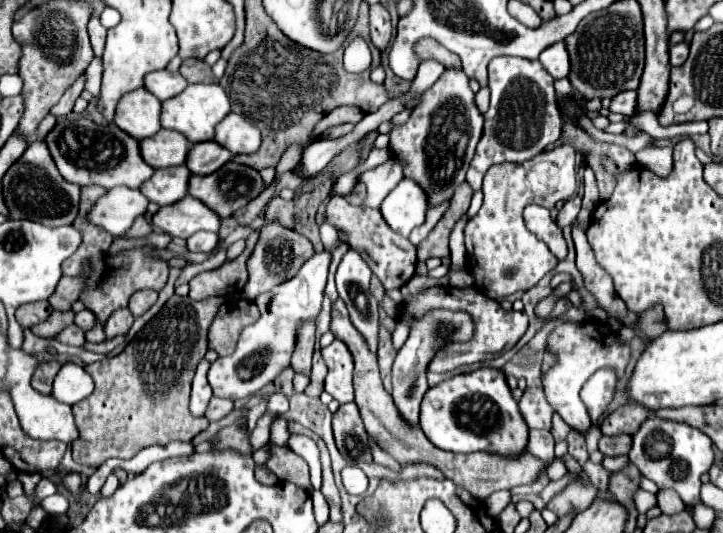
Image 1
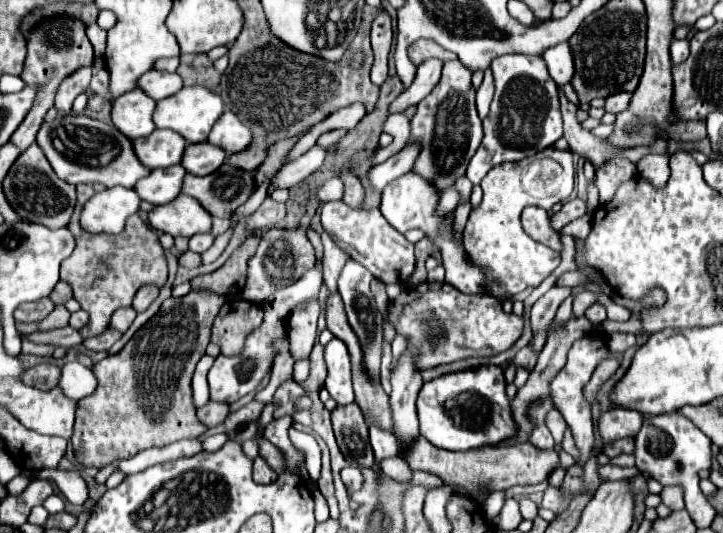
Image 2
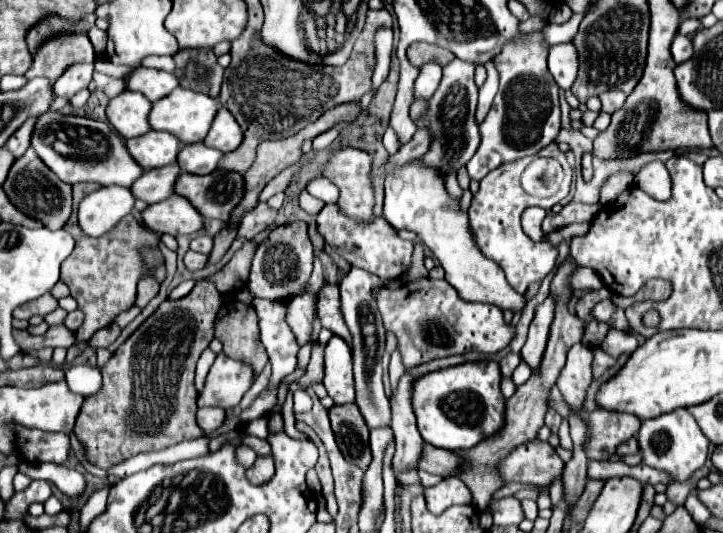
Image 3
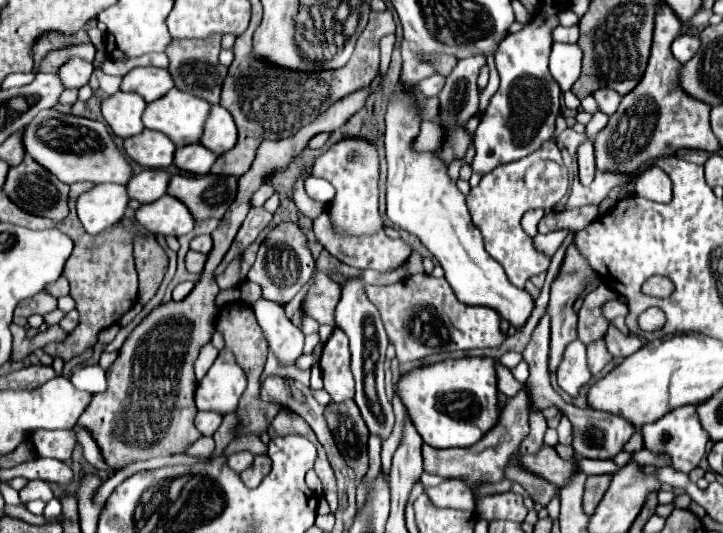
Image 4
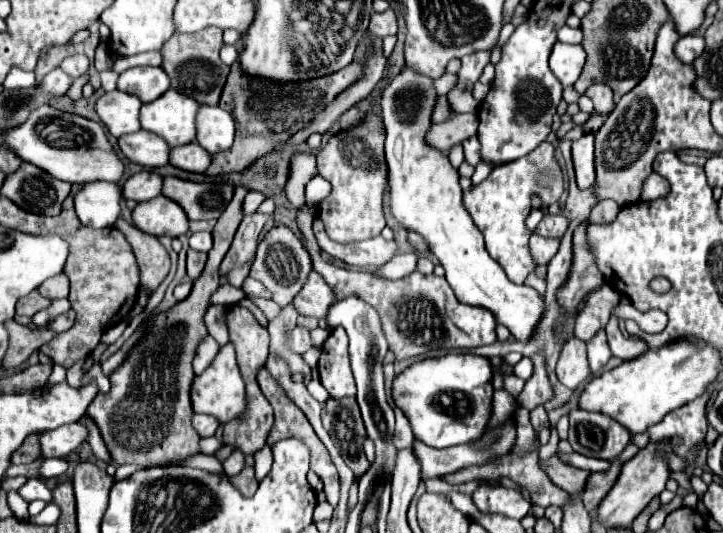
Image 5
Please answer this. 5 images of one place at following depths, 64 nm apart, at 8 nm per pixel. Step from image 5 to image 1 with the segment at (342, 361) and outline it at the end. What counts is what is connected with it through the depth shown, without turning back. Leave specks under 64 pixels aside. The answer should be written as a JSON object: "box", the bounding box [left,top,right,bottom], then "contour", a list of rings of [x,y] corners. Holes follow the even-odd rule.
{"box":[322,340,354,404],"contour":[[[334,340],[328,348],[322,348],[322,358],[328,366],[324,390],[332,394],[340,404],[354,400],[354,358],[342,340]]]}

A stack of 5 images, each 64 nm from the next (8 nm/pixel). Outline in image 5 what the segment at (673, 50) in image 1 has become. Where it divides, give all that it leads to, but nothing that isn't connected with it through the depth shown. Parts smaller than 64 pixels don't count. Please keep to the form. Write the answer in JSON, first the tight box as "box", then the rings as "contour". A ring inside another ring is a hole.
{"box":[674,34,704,64],"contour":[[[694,34],[682,36],[682,38],[676,42],[676,46],[674,46],[676,56],[678,56],[684,64],[692,64],[692,60],[702,54],[702,50],[704,50],[704,38],[702,38],[702,36],[694,36]]]}

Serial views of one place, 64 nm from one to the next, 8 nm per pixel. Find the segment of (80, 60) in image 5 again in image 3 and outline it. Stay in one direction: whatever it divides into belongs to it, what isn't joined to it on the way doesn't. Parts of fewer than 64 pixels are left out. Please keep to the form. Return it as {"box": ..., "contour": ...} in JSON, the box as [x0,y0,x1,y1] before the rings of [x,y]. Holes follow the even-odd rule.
{"box":[54,64,94,102],"contour":[[[76,64],[76,66],[68,68],[68,72],[64,72],[64,76],[60,76],[60,80],[56,80],[54,96],[70,102],[76,92],[88,88],[88,84],[92,80],[92,70],[94,70],[94,64]]]}

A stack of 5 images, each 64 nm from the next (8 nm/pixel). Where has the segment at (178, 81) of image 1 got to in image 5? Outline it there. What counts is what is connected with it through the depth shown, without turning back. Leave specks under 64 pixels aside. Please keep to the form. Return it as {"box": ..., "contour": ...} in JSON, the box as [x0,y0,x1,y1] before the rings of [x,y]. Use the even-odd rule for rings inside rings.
{"box":[118,68,170,102],"contour":[[[130,68],[120,74],[118,88],[128,94],[136,94],[142,102],[152,102],[170,88],[170,80],[162,68]]]}

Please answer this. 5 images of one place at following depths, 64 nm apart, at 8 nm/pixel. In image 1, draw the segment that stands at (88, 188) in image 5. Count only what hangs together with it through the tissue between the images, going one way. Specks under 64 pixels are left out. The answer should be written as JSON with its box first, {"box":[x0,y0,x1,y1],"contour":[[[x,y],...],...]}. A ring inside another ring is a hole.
{"box":[90,188,150,238],"contour":[[[112,188],[92,206],[90,222],[120,238],[132,228],[138,216],[146,214],[148,204],[150,200],[140,190]]]}

